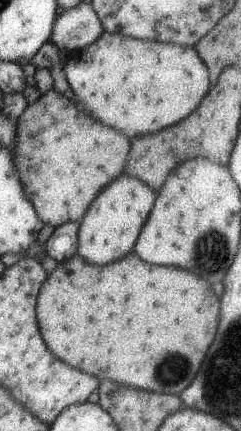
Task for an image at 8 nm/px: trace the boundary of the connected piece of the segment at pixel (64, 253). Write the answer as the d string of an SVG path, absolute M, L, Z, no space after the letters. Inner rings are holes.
M65 222L57 226L44 245L45 253L56 263L68 260L77 251L79 222Z

